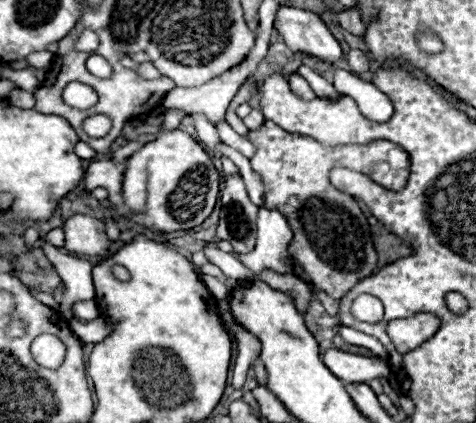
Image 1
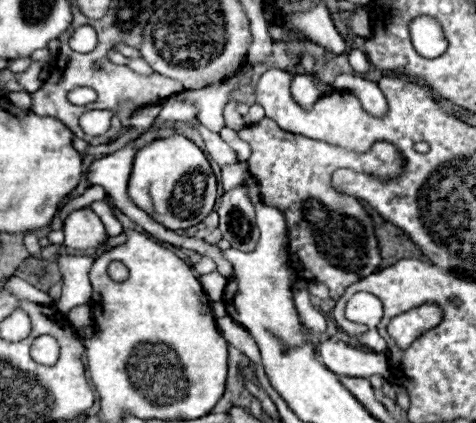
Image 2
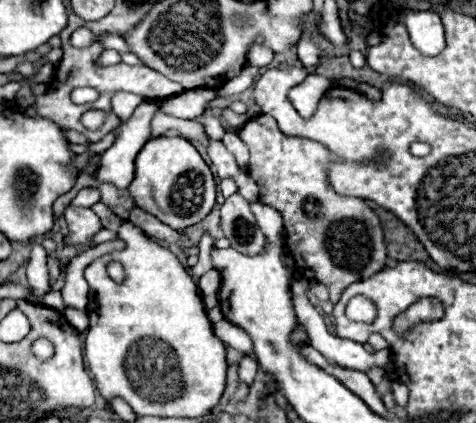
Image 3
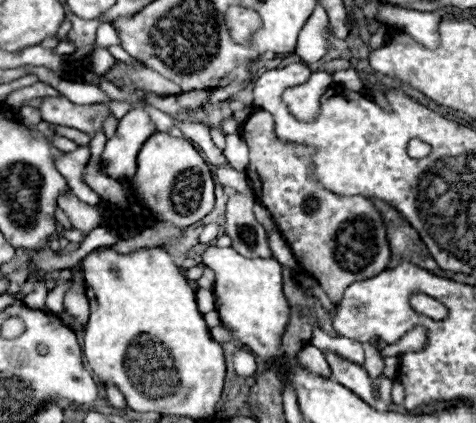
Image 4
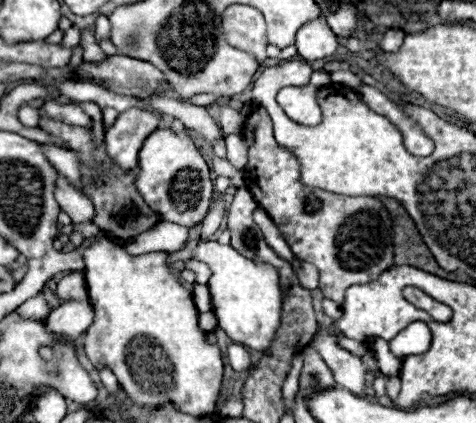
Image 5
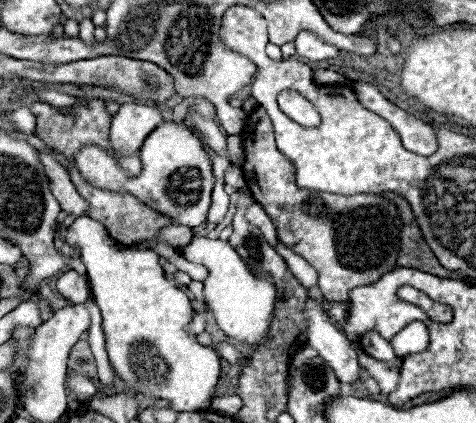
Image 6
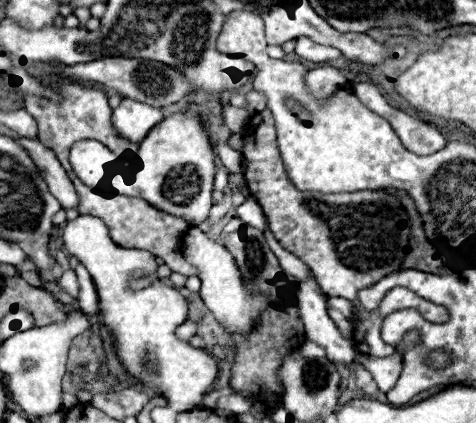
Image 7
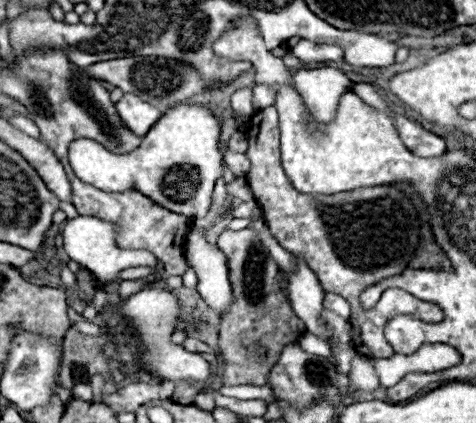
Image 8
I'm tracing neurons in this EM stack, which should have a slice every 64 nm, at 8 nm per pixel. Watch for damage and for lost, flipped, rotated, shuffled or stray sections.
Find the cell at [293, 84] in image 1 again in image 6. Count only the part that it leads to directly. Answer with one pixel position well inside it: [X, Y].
[299, 109]

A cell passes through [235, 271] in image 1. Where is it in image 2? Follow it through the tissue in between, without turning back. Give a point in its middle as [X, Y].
[112, 173]

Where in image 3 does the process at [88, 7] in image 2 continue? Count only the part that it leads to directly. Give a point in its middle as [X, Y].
[92, 0]

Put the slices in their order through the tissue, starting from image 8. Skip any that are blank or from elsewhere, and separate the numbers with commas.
8, 7, 6, 5, 4, 3, 2, 1

